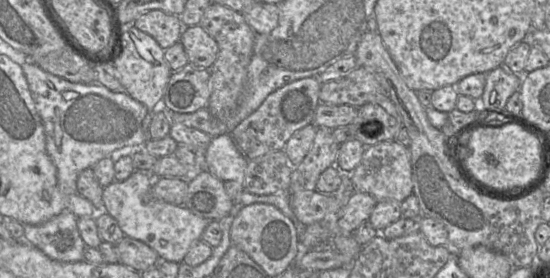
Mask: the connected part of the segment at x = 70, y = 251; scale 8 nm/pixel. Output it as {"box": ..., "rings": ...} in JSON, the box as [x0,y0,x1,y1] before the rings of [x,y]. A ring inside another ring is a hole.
{"box":[24,210,86,261],"rings":[[[64,210],[42,224],[25,224],[24,241],[53,260],[82,261],[86,245],[80,235],[77,221],[78,217],[73,212]]]}

